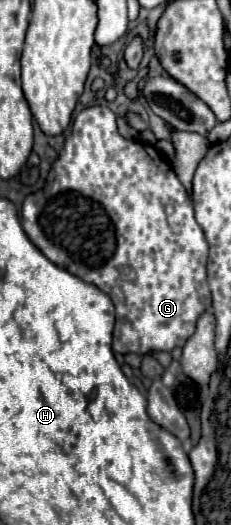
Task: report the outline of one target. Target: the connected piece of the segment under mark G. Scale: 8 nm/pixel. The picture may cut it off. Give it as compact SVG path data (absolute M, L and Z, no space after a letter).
M91 106L75 116L71 134L65 138L65 146L51 168L45 188L23 200L21 224L29 240L53 264L111 296L117 310L113 350L143 356L185 346L195 332L199 314L211 306L205 272L209 246L195 222L193 204L171 164L155 146L125 140L117 132L115 114L107 106Z

